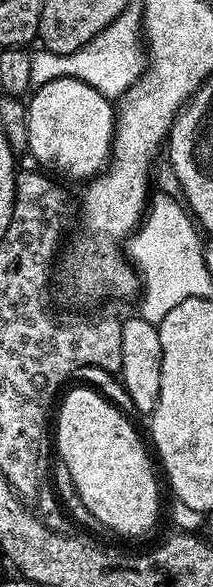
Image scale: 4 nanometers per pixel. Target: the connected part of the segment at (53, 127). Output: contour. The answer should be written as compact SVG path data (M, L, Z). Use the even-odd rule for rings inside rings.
M59 78L35 87L26 105L29 124L27 153L36 157L37 167L55 172L61 179L87 180L95 178L107 166L118 118L113 103L102 96L102 92L90 88L90 84L81 78Z

